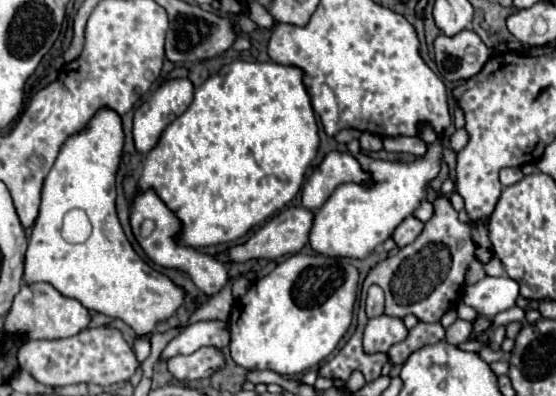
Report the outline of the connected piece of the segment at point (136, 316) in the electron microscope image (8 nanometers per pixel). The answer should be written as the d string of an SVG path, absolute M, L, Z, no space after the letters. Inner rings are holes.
M99 108L83 130L65 140L43 184L41 210L25 256L25 280L29 284L49 282L63 296L79 300L89 310L121 318L139 336L145 336L181 308L187 292L143 262L123 234L115 212L115 172L123 146L123 122L113 108ZM71 208L85 210L93 224L93 232L83 244L69 244L61 238L61 222Z

